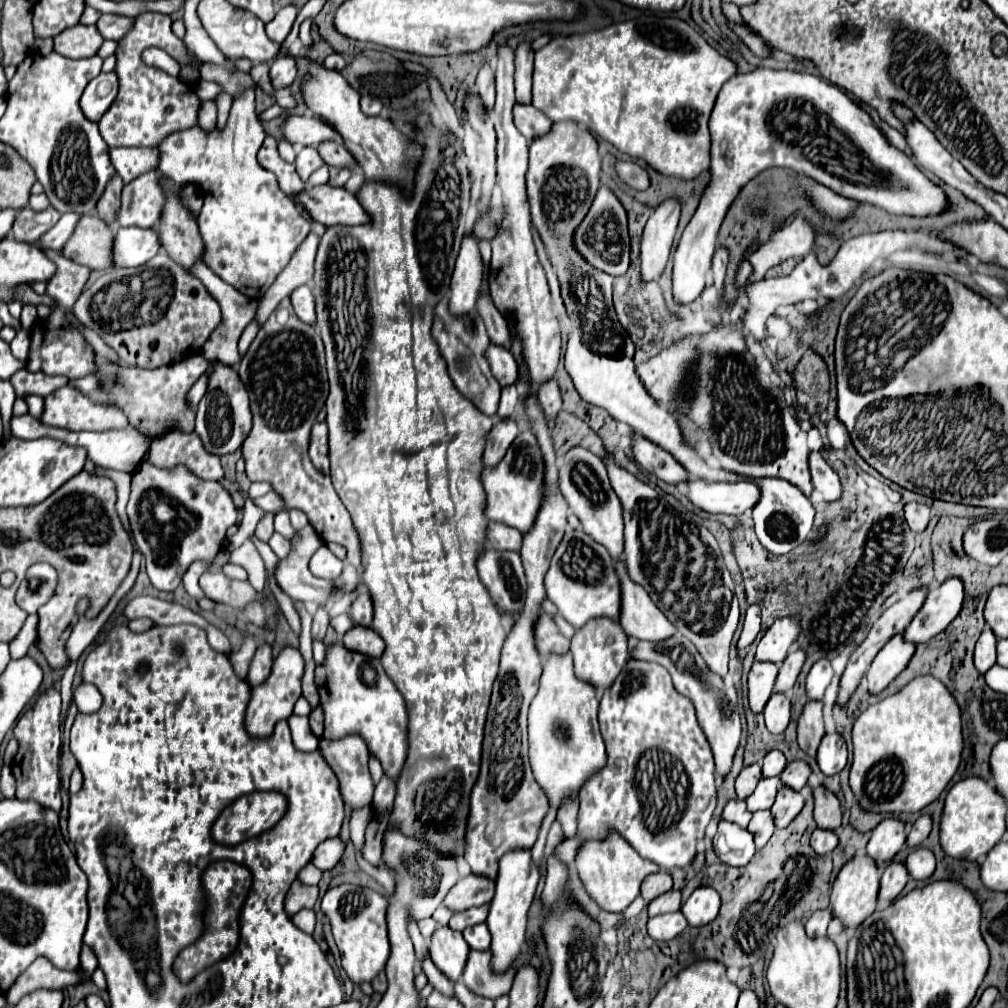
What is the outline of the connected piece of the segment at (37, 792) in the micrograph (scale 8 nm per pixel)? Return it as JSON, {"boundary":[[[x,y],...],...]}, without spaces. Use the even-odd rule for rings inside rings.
{"boundary":[[[44,691],[36,703],[18,719],[14,727],[14,737],[20,741],[20,757],[16,755],[12,773],[16,780],[16,797],[20,801],[36,801],[42,807],[60,811],[60,777],[58,777],[58,759],[60,759],[60,711],[62,697],[58,691]]]}

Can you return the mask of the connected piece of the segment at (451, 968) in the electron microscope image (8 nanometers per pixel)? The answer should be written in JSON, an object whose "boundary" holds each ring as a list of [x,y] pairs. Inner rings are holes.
{"boundary":[[[438,927],[434,931],[432,943],[430,943],[430,957],[432,957],[434,965],[452,983],[456,983],[460,979],[468,953],[470,953],[470,947],[464,941],[460,931],[452,931],[450,927]]]}

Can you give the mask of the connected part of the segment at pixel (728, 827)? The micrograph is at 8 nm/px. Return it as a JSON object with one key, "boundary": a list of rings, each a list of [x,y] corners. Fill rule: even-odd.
{"boundary":[[[720,821],[718,825],[718,833],[714,837],[714,851],[722,863],[732,867],[748,865],[756,853],[754,839],[748,829],[726,821]]]}

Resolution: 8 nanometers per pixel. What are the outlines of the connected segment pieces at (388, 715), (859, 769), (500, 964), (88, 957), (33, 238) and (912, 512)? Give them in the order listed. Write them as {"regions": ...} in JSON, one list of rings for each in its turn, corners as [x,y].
{"regions":[[[[342,643],[332,645],[326,651],[326,663],[316,667],[316,685],[326,715],[324,737],[332,741],[358,733],[366,741],[370,755],[380,761],[384,775],[396,783],[408,751],[408,711],[380,659],[348,651]]],[[[932,677],[912,679],[904,689],[870,705],[854,723],[850,787],[856,801],[874,813],[916,813],[936,801],[958,771],[964,737],[962,713],[948,687]]],[[[512,851],[510,855],[502,857],[500,873],[496,879],[496,895],[490,901],[490,919],[486,919],[486,925],[492,933],[492,973],[506,973],[522,953],[522,947],[526,943],[526,919],[528,909],[532,905],[536,885],[538,885],[538,869],[530,857],[530,851]]],[[[86,945],[82,947],[82,953],[80,953],[80,965],[84,967],[84,971],[88,975],[92,975],[96,971],[96,967],[98,967],[98,961],[96,961],[94,951],[90,951],[90,947],[86,947]]],[[[30,207],[18,211],[16,221],[12,225],[12,239],[24,241],[24,243],[36,243],[54,223],[58,223],[60,213],[54,211],[54,207],[48,207],[44,211],[34,211]]],[[[906,503],[904,513],[906,513],[906,521],[908,521],[912,531],[920,533],[920,531],[924,531],[928,527],[928,521],[930,521],[930,507],[928,505]]]]}

